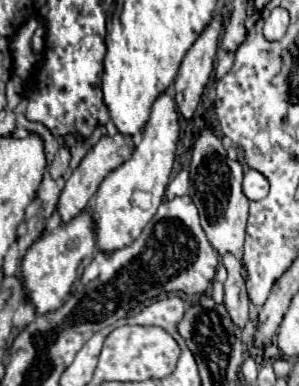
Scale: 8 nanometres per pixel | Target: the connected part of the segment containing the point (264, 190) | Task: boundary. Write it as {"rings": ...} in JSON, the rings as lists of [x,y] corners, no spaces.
{"rings":[[[249,169],[243,177],[243,193],[251,199],[251,201],[259,201],[263,197],[267,197],[269,193],[269,181],[265,175],[261,175],[255,169]]]}

